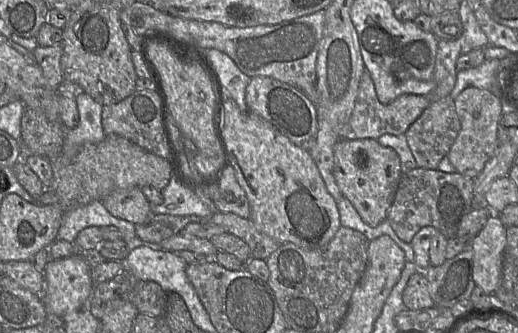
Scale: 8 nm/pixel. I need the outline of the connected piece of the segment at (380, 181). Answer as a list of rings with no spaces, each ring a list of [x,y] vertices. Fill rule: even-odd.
[[[375,139],[339,140],[334,145],[333,174],[342,196],[353,205],[365,224],[376,227],[386,220],[387,212],[402,177],[400,159],[393,149],[381,146]]]

